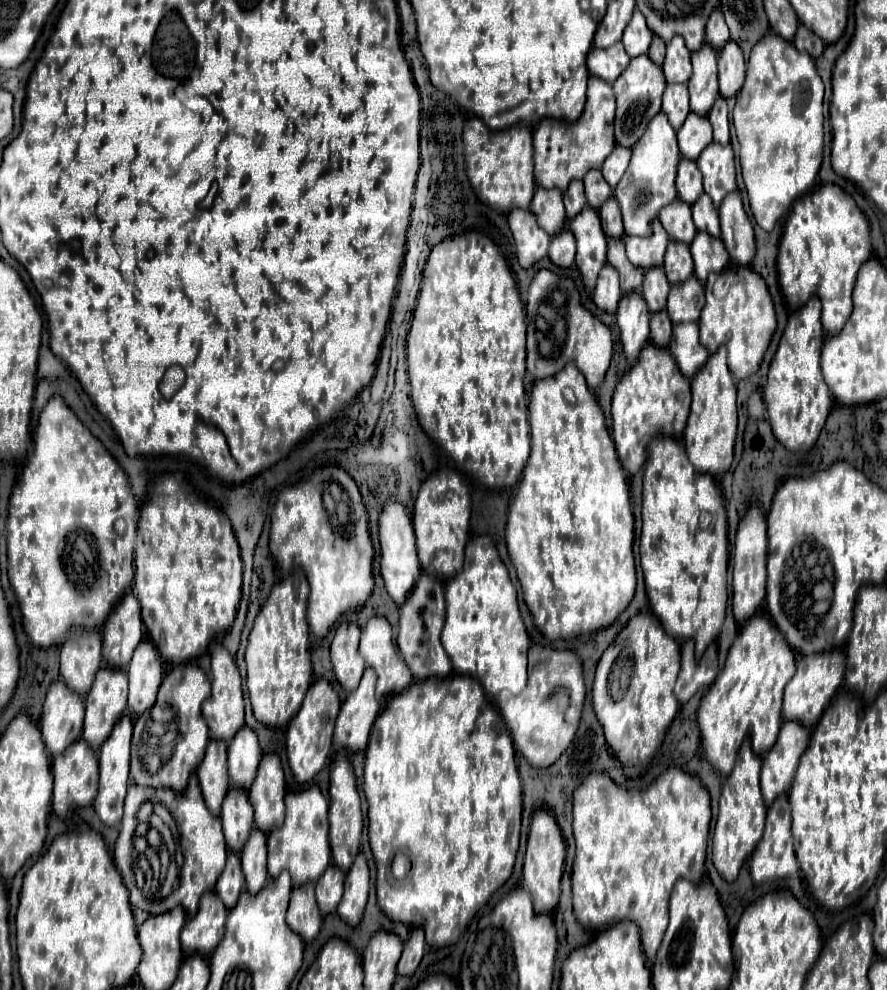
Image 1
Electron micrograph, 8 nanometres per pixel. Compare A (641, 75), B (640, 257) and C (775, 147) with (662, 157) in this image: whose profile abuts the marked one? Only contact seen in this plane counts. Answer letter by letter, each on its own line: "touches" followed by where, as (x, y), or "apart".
A: touches (646, 128)
B: touches (644, 236)
C: apart

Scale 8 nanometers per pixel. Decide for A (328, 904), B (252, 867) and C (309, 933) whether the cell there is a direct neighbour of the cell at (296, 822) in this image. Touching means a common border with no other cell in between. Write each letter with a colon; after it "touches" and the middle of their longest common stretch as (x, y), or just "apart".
A: touches (322, 874)
B: touches (267, 857)
C: touches (304, 885)

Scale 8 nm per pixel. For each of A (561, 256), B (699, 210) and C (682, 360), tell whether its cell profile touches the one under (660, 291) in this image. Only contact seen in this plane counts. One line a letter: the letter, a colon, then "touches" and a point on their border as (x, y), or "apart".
A: apart
B: apart
C: apart

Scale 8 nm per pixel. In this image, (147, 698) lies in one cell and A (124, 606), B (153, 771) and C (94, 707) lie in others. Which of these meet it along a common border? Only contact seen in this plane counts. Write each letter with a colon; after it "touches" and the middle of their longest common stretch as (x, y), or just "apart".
A: touches (133, 654)
B: touches (155, 698)
C: touches (127, 691)

